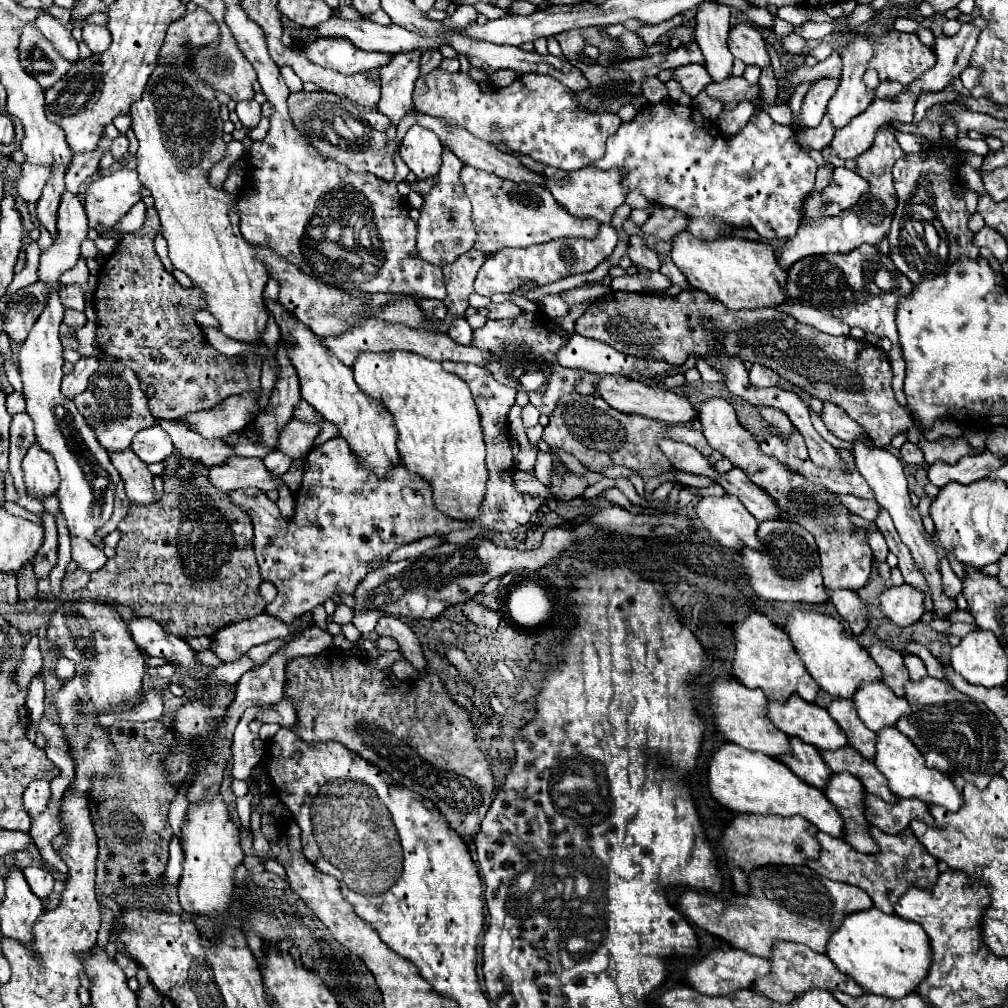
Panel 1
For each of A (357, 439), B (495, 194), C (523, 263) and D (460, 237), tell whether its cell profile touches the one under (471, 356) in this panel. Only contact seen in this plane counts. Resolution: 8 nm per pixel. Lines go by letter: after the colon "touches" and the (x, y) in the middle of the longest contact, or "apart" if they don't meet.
A: touches (334, 355)
B: apart
C: apart
D: apart

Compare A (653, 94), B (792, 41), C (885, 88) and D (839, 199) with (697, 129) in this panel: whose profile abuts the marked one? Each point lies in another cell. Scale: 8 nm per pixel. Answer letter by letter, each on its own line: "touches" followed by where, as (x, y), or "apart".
A: touches (657, 103)
B: apart
C: apart
D: touches (806, 206)

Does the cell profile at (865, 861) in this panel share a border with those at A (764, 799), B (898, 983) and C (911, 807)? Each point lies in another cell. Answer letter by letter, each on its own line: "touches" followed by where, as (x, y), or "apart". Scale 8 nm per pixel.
A: touches (829, 834)
B: touches (883, 911)
C: touches (885, 831)

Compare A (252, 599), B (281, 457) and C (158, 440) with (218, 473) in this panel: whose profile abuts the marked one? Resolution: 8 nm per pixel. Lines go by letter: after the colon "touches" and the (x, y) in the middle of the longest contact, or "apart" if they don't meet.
A: touches (214, 483)
B: touches (269, 469)
C: apart

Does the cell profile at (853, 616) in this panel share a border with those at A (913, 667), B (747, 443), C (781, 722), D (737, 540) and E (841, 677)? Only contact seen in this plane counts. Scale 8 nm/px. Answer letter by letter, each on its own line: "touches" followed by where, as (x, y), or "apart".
A: apart
B: touches (842, 588)
C: apart
D: apart
E: touches (845, 624)

